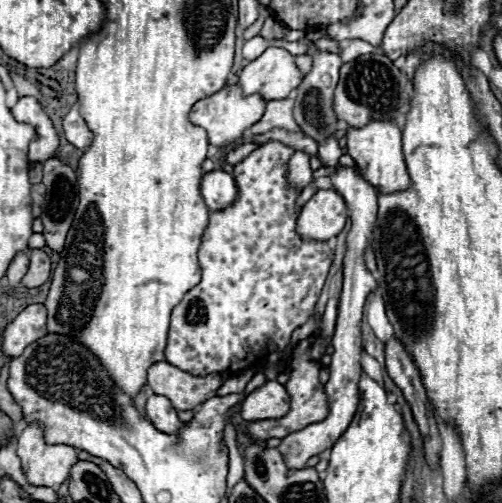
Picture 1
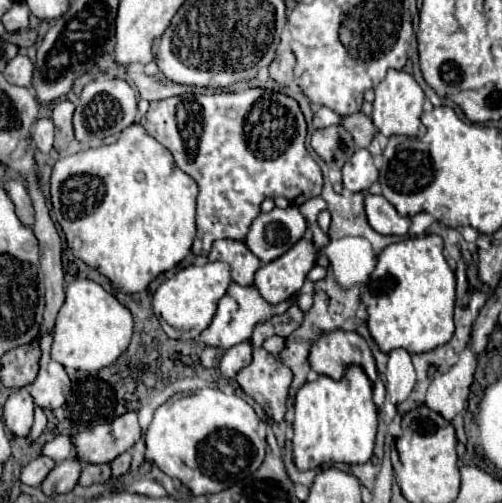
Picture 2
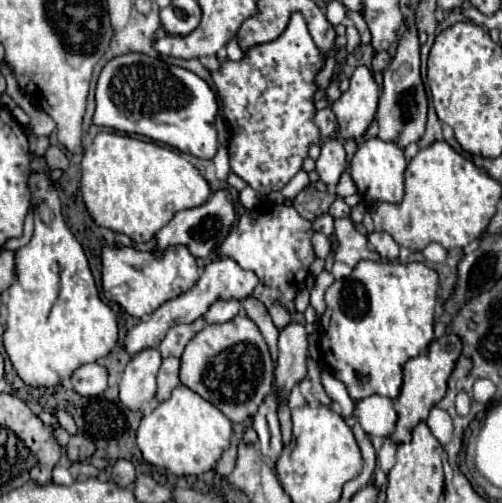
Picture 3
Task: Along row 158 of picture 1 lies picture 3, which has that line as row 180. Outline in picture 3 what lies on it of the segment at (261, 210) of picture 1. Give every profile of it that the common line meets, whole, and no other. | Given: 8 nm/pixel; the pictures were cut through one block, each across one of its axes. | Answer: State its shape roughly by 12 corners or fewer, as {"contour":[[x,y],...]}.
{"contour":[[294,12],[280,38],[210,72],[232,172],[282,190],[320,144],[322,52]]}

